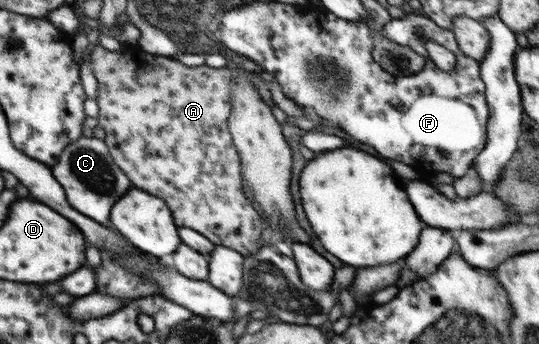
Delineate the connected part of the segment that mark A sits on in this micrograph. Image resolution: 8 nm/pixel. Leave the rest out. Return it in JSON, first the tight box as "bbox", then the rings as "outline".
{"bbox":[82,45,263,257],"outline":[[[96,45],[89,57],[82,61],[92,66],[98,80],[95,100],[100,108],[98,125],[106,132],[104,142],[132,185],[152,195],[160,195],[172,209],[178,227],[199,231],[217,246],[229,247],[244,257],[258,253],[263,246],[263,218],[242,191],[238,150],[228,129],[231,73],[224,68],[212,69],[206,64],[186,67],[174,57],[152,55],[138,45],[125,46],[120,51]]]}

